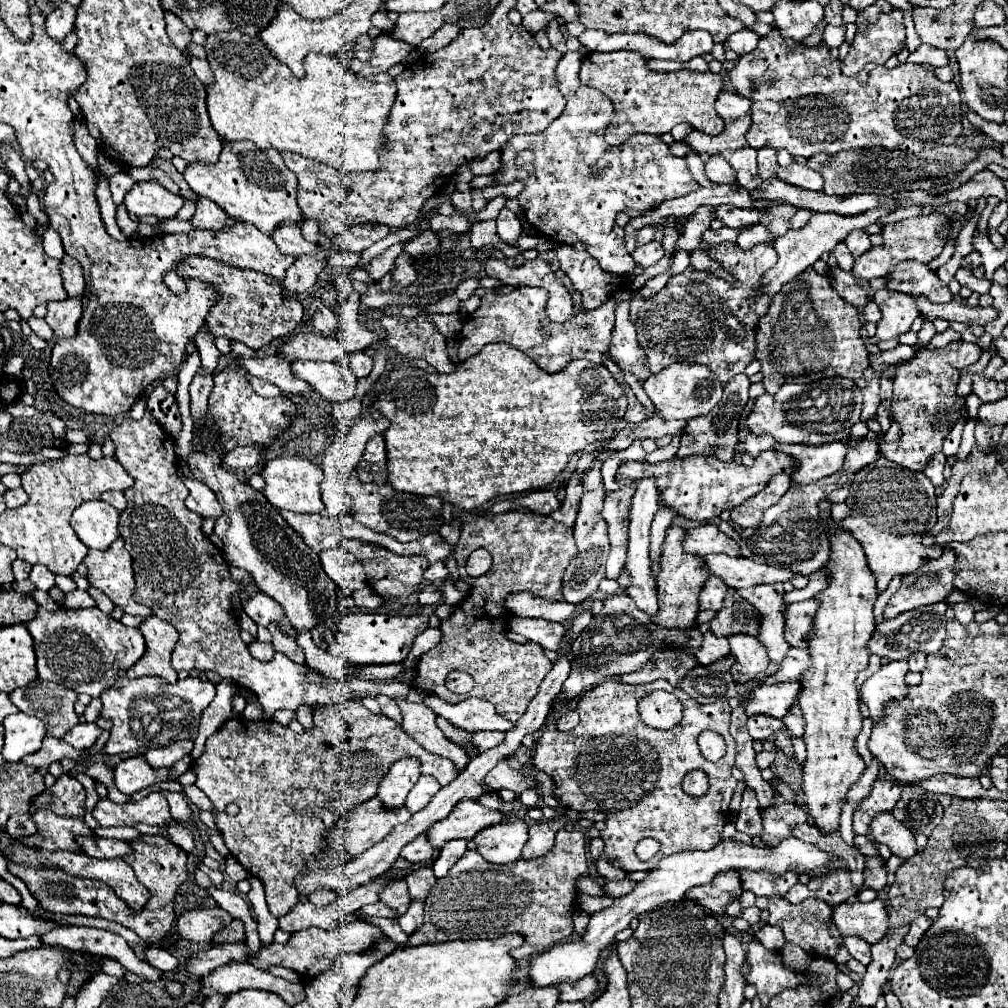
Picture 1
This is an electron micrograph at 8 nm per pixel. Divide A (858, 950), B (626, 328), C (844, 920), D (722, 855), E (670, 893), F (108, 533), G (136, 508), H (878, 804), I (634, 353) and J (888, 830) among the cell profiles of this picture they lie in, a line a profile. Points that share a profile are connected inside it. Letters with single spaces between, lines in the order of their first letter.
A
B I
C
D E
F
G
H
J

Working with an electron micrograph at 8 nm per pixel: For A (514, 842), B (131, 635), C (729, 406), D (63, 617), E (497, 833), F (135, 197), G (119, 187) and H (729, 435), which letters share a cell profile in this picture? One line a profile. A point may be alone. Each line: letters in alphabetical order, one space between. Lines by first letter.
A E
B D
C H
F
G

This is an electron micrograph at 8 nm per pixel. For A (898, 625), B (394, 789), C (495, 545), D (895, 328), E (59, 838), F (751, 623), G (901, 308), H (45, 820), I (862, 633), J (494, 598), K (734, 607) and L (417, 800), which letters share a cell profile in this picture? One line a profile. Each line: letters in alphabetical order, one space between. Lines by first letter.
A
B
C J
D G
E H
F K
I
L

